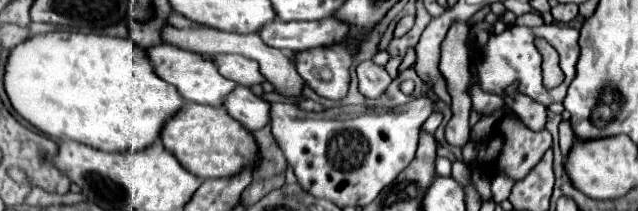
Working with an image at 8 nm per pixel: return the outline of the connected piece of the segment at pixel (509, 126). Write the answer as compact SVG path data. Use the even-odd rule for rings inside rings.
M502 118L496 130L504 140L496 168L502 168L514 180L524 178L552 146L552 136L548 130L532 132L518 118Z

